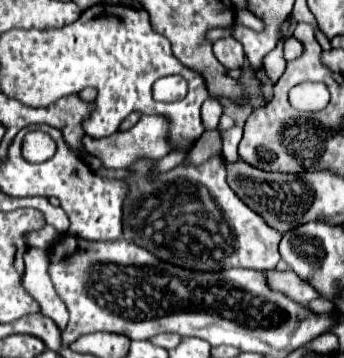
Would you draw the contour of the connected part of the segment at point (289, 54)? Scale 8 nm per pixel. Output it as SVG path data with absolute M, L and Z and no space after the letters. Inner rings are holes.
M290 38L284 46L284 58L286 61L293 60L303 53L303 45L295 38Z

